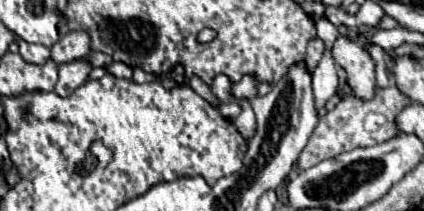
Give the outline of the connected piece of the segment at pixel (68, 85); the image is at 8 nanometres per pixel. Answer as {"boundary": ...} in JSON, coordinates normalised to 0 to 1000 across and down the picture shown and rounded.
{"boundary":[[[179,280],[165,299],[142,308],[142,374],[132,393],[132,441],[142,460],[160,460],[175,422],[198,403],[208,384],[208,346],[217,336],[217,308],[208,280]]]}

